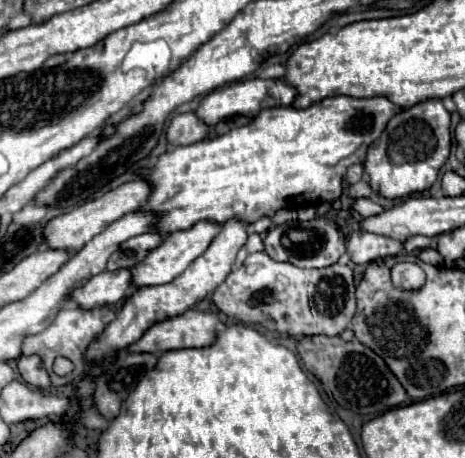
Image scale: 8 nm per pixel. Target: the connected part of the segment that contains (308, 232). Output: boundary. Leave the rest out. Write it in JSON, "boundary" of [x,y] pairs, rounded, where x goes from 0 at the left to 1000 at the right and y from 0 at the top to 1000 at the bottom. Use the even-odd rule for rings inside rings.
{"boundary":[[[680,474],[662,487],[632,483],[581,496],[568,522],[568,539],[568,552],[581,557],[589,570],[615,570],[637,583],[705,583],[744,552],[744,526],[727,504],[723,487],[692,474]]]}

